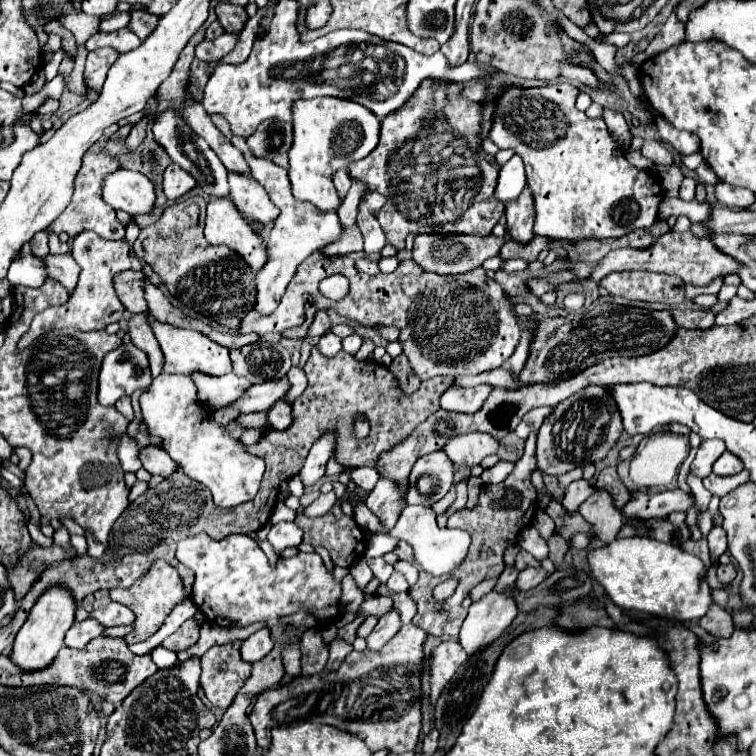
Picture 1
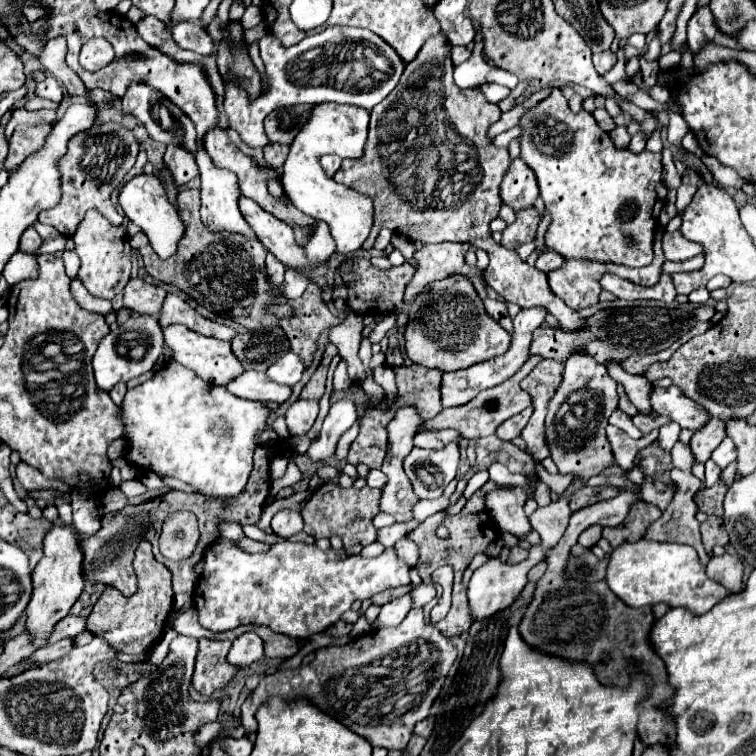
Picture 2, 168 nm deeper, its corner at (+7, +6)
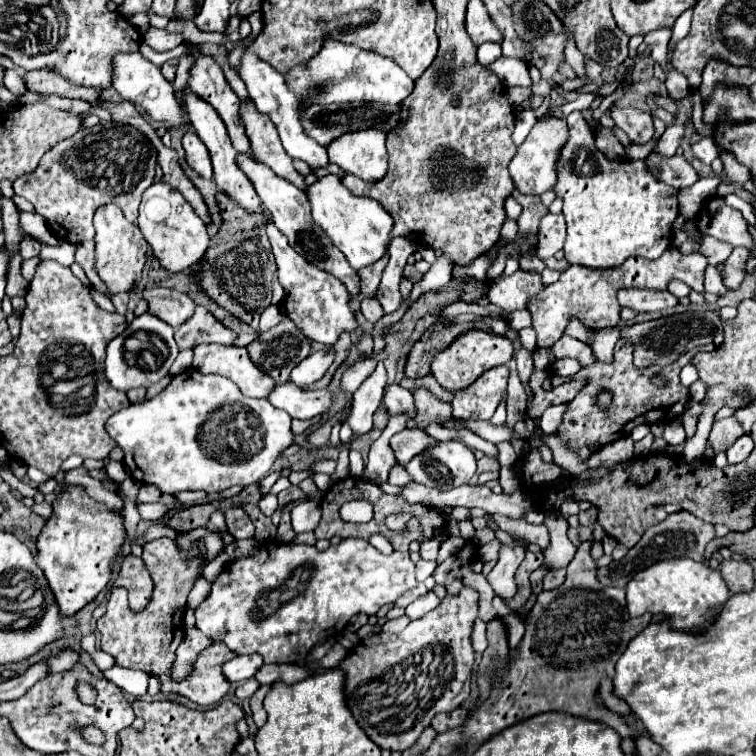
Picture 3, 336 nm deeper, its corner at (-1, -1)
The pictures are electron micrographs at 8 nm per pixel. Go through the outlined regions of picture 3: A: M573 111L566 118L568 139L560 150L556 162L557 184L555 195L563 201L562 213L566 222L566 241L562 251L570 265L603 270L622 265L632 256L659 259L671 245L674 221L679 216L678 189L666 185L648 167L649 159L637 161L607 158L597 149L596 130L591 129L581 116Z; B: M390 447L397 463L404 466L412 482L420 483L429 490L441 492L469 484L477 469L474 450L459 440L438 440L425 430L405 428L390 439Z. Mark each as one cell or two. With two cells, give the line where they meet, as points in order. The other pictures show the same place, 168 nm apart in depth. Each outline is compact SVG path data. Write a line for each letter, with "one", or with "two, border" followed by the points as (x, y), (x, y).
A: one
B: two, border (438, 441), (416, 454), (404, 466)

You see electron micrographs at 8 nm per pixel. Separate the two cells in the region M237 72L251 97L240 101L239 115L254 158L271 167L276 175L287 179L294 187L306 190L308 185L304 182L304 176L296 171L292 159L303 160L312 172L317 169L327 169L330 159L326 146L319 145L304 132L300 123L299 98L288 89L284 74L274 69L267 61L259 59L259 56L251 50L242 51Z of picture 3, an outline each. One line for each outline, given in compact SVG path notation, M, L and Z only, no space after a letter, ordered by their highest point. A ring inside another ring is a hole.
M246 49L242 51L242 58L240 58L237 72L247 87L249 97L258 107L258 111L270 117L271 122L274 123L283 149L288 155L292 159L303 160L309 165L312 172L317 171L317 169L327 169L330 159L328 158L326 146L319 145L315 139L311 139L304 132L302 123L300 123L299 98L296 98L296 95L288 89L285 84L284 74L274 69L267 61L259 59L259 56L253 51Z
M252 99L240 101L239 115L254 158L271 167L276 175L287 179L294 187L306 190L308 185L304 182L304 176L296 171L291 156L283 149L270 117L260 113Z

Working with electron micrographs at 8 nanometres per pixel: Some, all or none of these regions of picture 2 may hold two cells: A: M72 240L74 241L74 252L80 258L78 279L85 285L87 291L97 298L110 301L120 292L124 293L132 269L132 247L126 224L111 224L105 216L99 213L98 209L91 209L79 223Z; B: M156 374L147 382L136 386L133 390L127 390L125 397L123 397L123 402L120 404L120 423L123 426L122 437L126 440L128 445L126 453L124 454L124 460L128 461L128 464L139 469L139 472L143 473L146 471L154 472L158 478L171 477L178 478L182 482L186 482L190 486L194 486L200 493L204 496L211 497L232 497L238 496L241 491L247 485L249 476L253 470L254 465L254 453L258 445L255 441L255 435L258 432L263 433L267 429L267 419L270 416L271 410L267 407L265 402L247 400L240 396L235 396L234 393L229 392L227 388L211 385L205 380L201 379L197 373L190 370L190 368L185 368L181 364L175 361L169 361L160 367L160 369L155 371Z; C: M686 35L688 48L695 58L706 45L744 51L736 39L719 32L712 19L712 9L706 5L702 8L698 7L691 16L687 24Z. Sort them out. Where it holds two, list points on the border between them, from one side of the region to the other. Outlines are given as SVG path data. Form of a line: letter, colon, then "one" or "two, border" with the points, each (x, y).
A: one
B: one
C: one

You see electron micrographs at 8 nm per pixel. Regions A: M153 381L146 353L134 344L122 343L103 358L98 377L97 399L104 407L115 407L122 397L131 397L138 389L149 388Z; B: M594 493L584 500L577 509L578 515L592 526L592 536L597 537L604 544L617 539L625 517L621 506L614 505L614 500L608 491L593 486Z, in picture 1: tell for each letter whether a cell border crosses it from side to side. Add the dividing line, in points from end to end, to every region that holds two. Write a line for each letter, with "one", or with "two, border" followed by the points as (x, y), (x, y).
A: one
B: one

